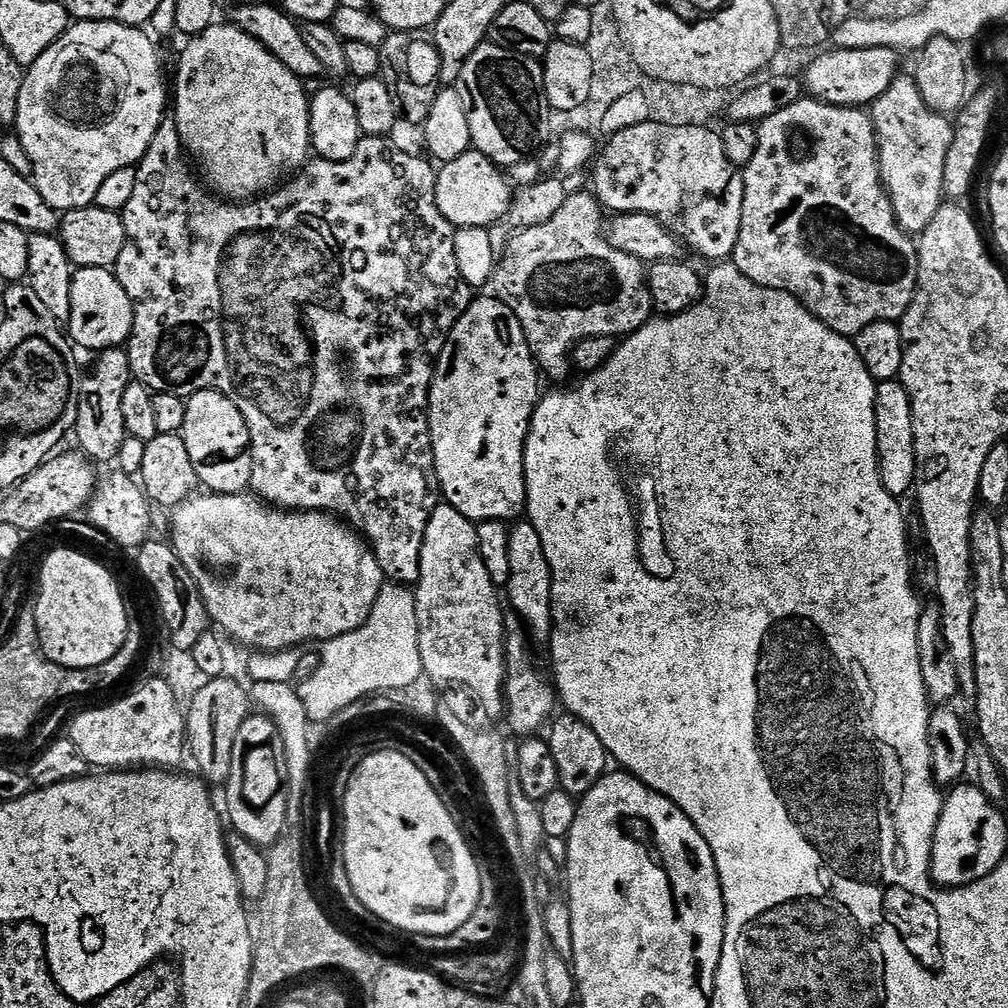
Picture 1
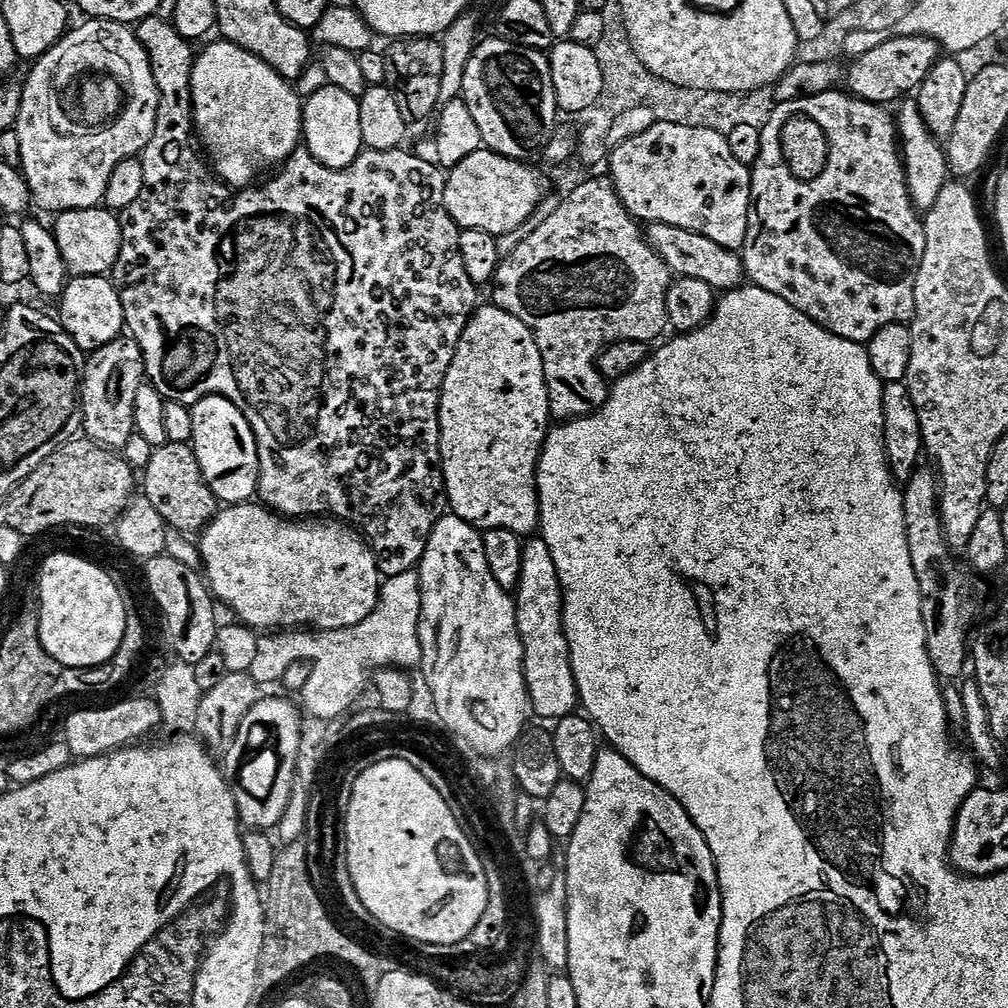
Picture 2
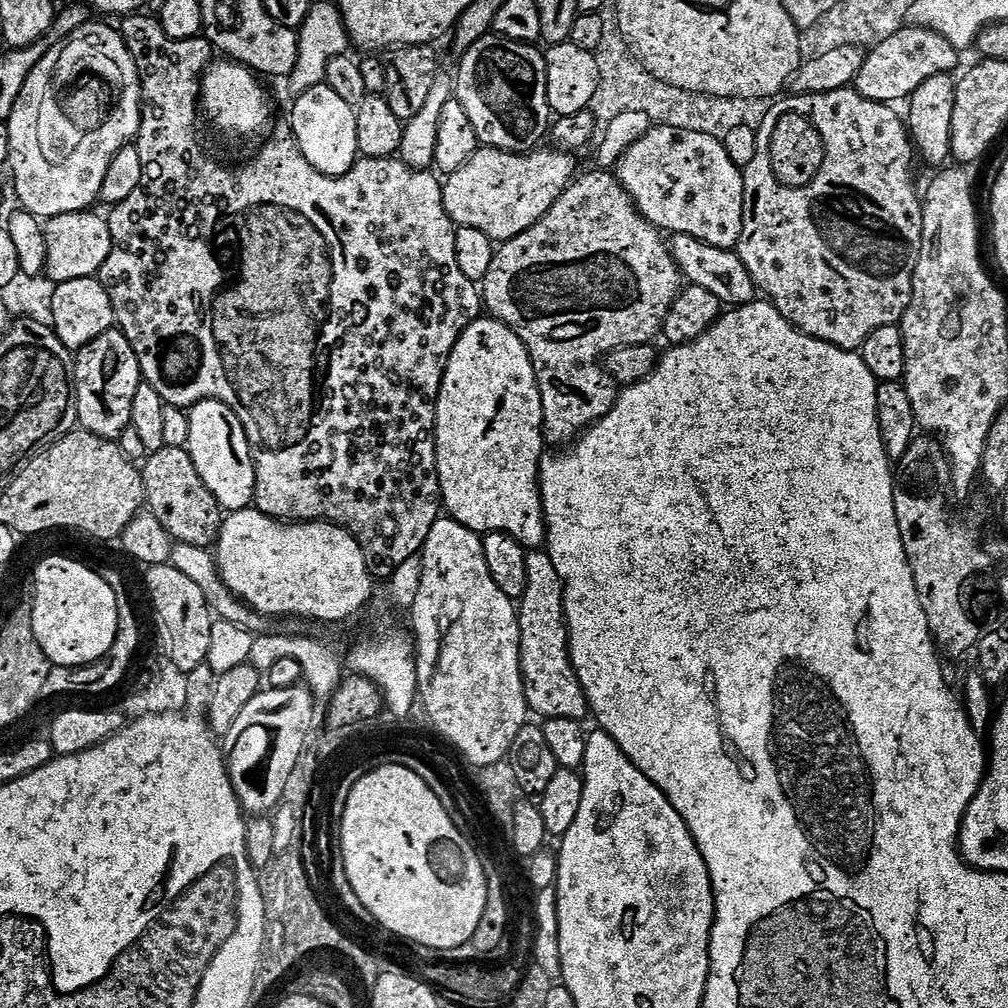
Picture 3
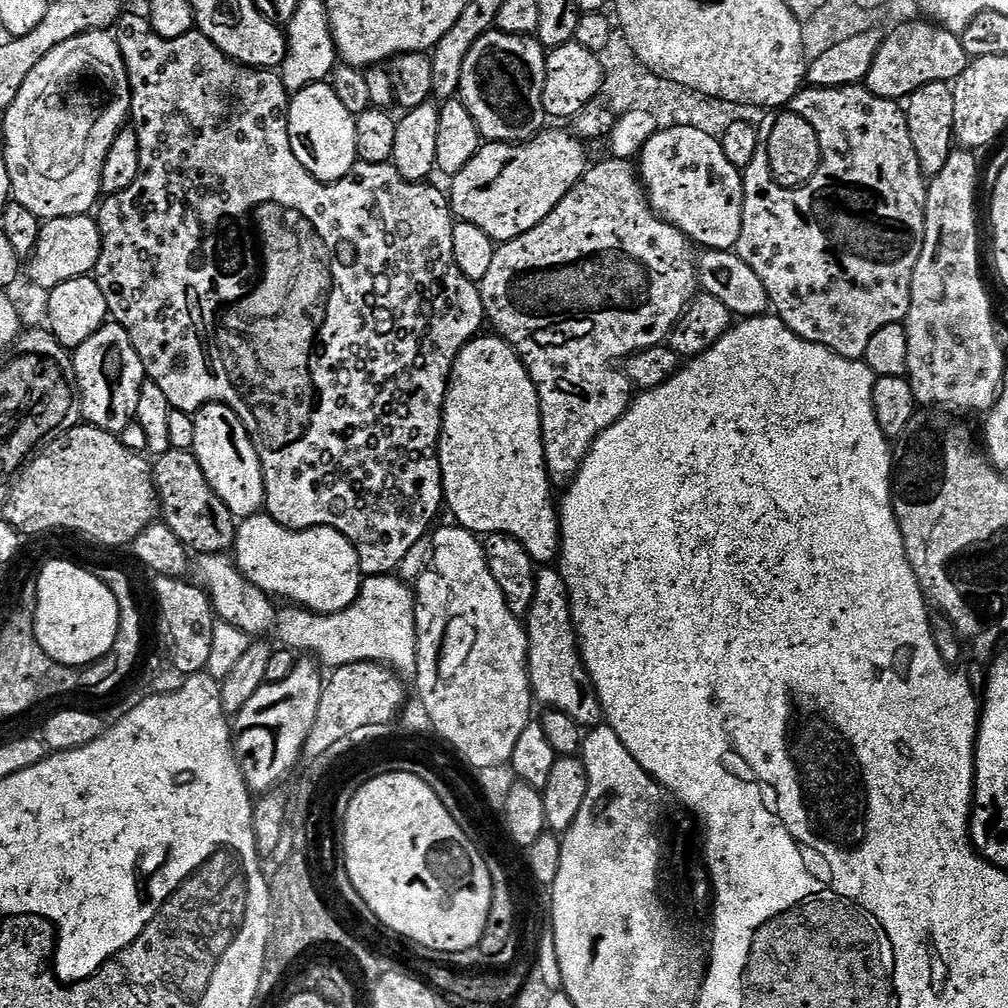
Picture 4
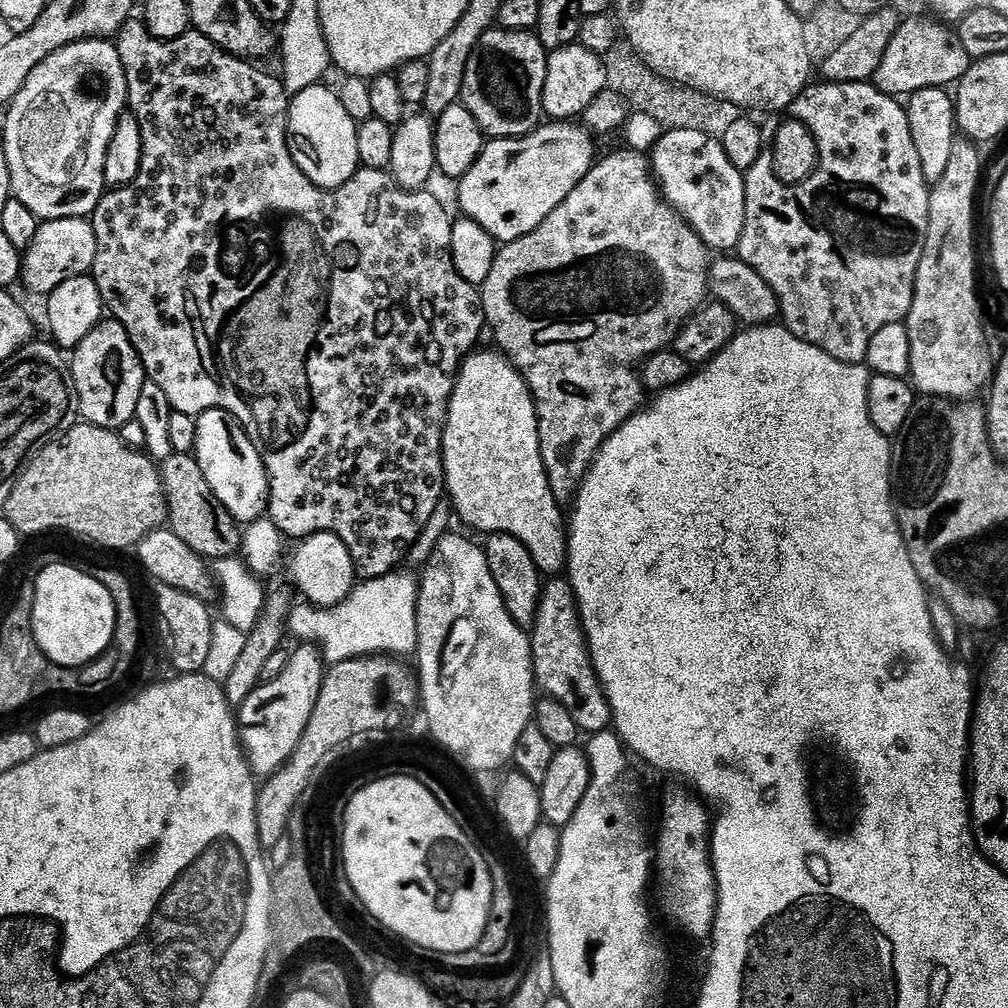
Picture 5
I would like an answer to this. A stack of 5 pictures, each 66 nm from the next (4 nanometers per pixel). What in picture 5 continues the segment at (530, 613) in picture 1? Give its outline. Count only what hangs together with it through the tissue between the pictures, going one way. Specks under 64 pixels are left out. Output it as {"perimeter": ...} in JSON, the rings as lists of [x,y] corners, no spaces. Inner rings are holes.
{"perimeter":[[[552,578],[543,585],[536,622],[530,629],[532,641],[532,670],[536,674],[539,691],[556,700],[574,718],[581,733],[607,732],[612,724],[612,711],[600,685],[592,656],[588,653],[588,640],[584,637],[584,624],[576,607],[572,585],[564,578]]]}

